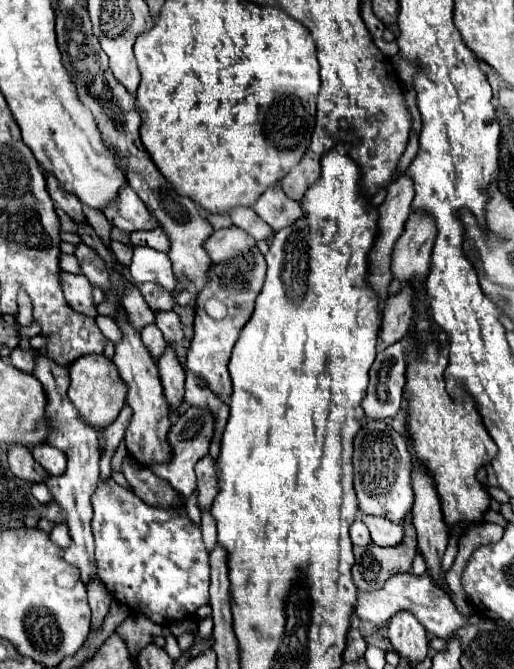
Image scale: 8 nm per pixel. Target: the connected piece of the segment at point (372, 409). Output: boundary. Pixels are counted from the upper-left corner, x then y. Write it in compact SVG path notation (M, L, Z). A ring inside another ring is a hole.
M400 341L376 355L370 369L370 385L362 399L362 409L370 419L388 419L400 411L406 385L404 371L406 361Z

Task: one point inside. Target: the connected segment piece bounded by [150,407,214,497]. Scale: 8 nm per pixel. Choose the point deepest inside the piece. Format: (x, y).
(190, 436)

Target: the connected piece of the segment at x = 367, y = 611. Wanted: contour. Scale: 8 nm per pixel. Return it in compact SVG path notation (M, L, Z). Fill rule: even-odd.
M412 573L396 575L396 577L390 577L386 581L386 585L378 591L358 593L358 603L356 603L354 615L364 621L372 621L374 625L386 625L390 621L390 617L400 611L410 611L426 627L426 631L430 635L436 635L442 639L448 639L450 635L454 635L456 629L460 629L460 625L464 625L464 621L468 621L468 617L464 617L456 611L452 599L440 587L436 587L432 583L428 573L424 573L422 577L416 577Z

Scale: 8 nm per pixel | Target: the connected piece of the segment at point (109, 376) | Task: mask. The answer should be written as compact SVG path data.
M84 355L70 365L68 397L76 403L82 417L90 425L94 425L94 427L110 425L118 417L120 409L124 407L126 393L128 393L128 385L120 379L118 367L114 365L112 359L108 359L104 355Z

